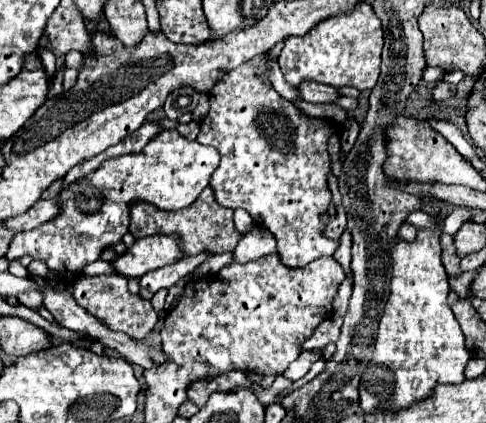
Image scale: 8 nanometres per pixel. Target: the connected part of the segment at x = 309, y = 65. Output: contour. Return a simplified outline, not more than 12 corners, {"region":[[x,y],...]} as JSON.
{"region":[[370,3],[288,37],[284,79],[366,91],[382,23]]}

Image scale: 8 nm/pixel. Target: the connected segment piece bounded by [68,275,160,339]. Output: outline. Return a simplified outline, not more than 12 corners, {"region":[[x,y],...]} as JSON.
{"region":[[122,275],[80,277],[68,291],[110,329],[144,339],[160,319]]}

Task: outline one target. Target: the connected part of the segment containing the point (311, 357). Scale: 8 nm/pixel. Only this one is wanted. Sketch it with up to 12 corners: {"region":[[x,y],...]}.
{"region":[[303,351],[290,364],[286,375],[292,381],[302,379],[308,373],[322,351],[316,355]]}

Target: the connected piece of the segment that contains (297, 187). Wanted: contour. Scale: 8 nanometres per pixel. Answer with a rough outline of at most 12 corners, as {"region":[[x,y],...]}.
{"region":[[270,55],[208,93],[216,201],[302,267],[332,255],[334,121],[280,97]]}

